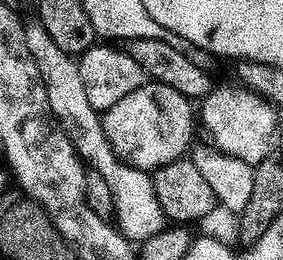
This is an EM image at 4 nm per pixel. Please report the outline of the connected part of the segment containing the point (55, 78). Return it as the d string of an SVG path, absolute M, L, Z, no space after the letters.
M33 16L25 22L25 39L27 52L31 52L31 60L35 60L35 68L39 68L39 76L43 76L43 84L47 88L47 100L51 104L51 112L63 132L77 149L81 161L90 171L97 170L99 177L105 181L105 190L113 201L115 225L121 235L134 244L148 242L153 234L166 229L167 219L159 200L155 196L153 179L150 171L128 166L117 158L112 150L102 126L102 115L91 106L83 88L83 80L79 80L78 59L74 55L63 52L55 40L43 28L40 18Z

